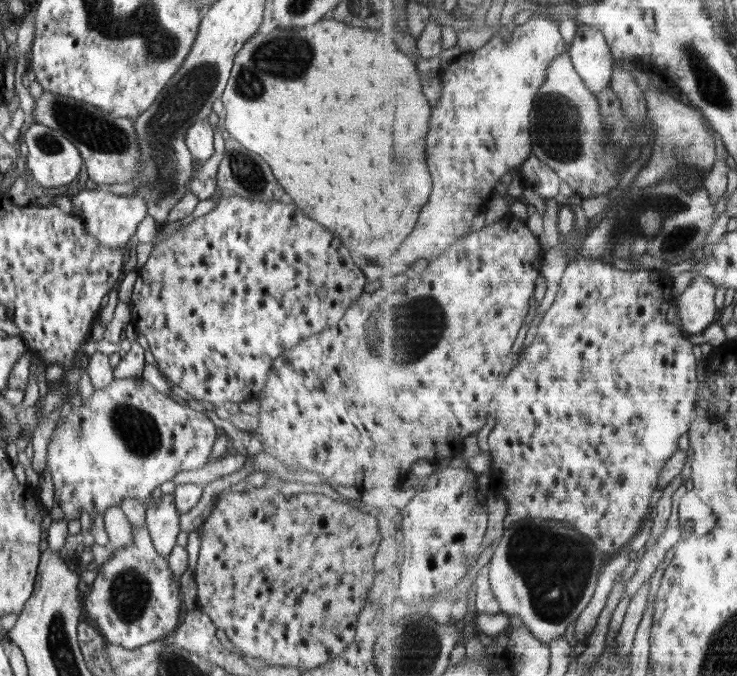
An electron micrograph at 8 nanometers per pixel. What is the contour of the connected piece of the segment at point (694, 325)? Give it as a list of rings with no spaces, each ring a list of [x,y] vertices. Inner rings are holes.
[[[698,276],[677,303],[681,309],[678,321],[689,334],[705,332],[719,320],[721,308],[716,304],[718,285],[708,276]]]

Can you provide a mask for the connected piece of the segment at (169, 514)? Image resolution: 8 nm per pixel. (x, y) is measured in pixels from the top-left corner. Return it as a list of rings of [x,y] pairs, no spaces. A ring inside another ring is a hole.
[[[163,494],[161,498],[149,501],[146,505],[145,524],[156,552],[164,558],[169,556],[176,544],[176,536],[180,531],[180,515],[174,494]]]

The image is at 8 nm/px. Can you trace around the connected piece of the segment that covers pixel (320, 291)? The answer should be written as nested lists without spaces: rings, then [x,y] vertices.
[[[226,193],[220,197],[211,212],[204,216],[200,215],[192,223],[180,226],[174,235],[154,244],[150,257],[137,271],[136,282],[130,295],[131,324],[135,330],[143,332],[156,360],[155,364],[179,394],[194,398],[209,407],[220,406],[226,400],[240,403],[246,400],[246,394],[250,396],[250,388],[258,372],[266,372],[272,368],[272,361],[299,344],[301,340],[307,340],[320,332],[334,328],[347,312],[347,308],[372,285],[361,262],[352,256],[343,240],[326,226],[308,219],[295,204],[286,204],[280,199],[250,200],[240,195]]]

